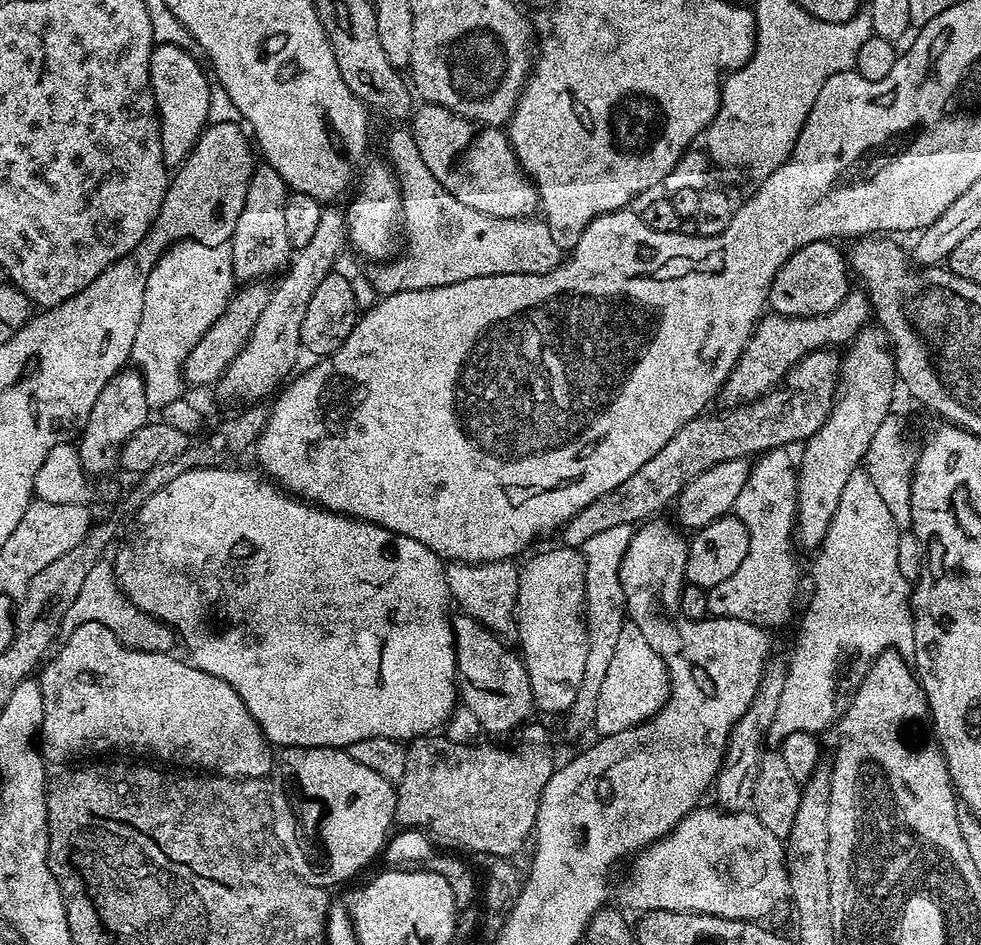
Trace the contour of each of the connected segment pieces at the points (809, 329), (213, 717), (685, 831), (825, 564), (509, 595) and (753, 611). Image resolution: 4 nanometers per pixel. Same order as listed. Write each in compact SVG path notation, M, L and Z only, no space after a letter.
M856 290L849 291L847 298L839 306L821 316L761 316L756 321L744 353L732 367L728 381L724 384L722 400L724 396L725 405L735 406L766 395L802 357L809 356L812 352L835 349L835 344L851 344L869 323L868 316L870 320L870 301L863 291Z
M86 622L82 626L71 629L68 641L59 645L60 653L53 655L39 669L38 679L42 690L42 706L44 707L44 727L42 737L42 755L45 761L68 760L71 756L84 756L87 752L108 752L111 748L137 748L140 752L153 752L164 760L181 760L184 764L193 764L193 769L203 770L217 776L235 776L237 778L249 776L255 780L267 777L267 772L274 768L274 748L264 731L257 724L250 710L242 702L242 698L221 676L212 676L197 668L191 662L183 659L175 660L175 655L167 652L139 652L133 648L125 648L110 629L98 622Z
M697 806L692 811L687 812L681 820L676 823L676 827L671 832L667 832L660 840L653 840L647 848L640 849L631 857L632 865L628 868L628 877L620 884L620 900L625 904L625 909L633 908L636 914L645 912L653 912L654 910L678 910L679 912L705 912L706 914L714 914L722 918L730 918L731 920L751 920L753 922L767 921L767 916L779 906L785 903L788 896L788 867L786 866L786 858L784 850L785 841L781 837L770 834L770 830L766 830L766 826L762 826L762 822L758 822L758 818L752 811L728 812L723 811L719 807L704 808L705 806Z
M858 467L846 478L842 498L838 498L838 510L834 510L832 521L824 543L815 553L816 565L810 568L814 578L814 594L807 601L800 629L796 632L796 649L792 661L787 661L785 686L779 699L778 714L775 715L772 732L780 738L796 731L822 733L823 728L833 727L836 712L836 671L840 659L847 652L875 658L885 650L906 650L912 648L912 601L910 582L898 566L898 542L901 529L897 528L886 501L878 495L874 482L865 468Z
M495 560L489 564L461 564L452 562L445 567L444 577L448 583L449 597L461 613L474 618L483 628L497 634L511 633L514 613L517 611L516 595L519 593L517 565L512 560Z
M771 448L755 461L757 464L753 463L748 469L746 486L742 486L742 494L738 494L736 499L734 516L744 524L748 531L749 548L740 566L731 577L707 589L708 613L715 619L746 621L760 628L774 630L774 627L785 622L786 614L792 602L796 600L796 588L802 575L796 564L797 549L794 547L798 464L790 453L788 448Z

